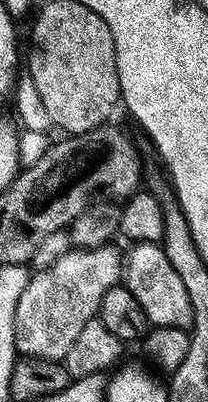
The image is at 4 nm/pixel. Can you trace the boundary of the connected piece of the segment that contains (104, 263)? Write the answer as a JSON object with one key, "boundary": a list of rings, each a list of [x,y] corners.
{"boundary":[[[114,247],[73,248],[50,268],[29,277],[16,309],[16,349],[23,357],[59,362],[70,352],[70,344],[78,340],[82,328],[99,315],[103,296],[121,281],[122,254]]]}

